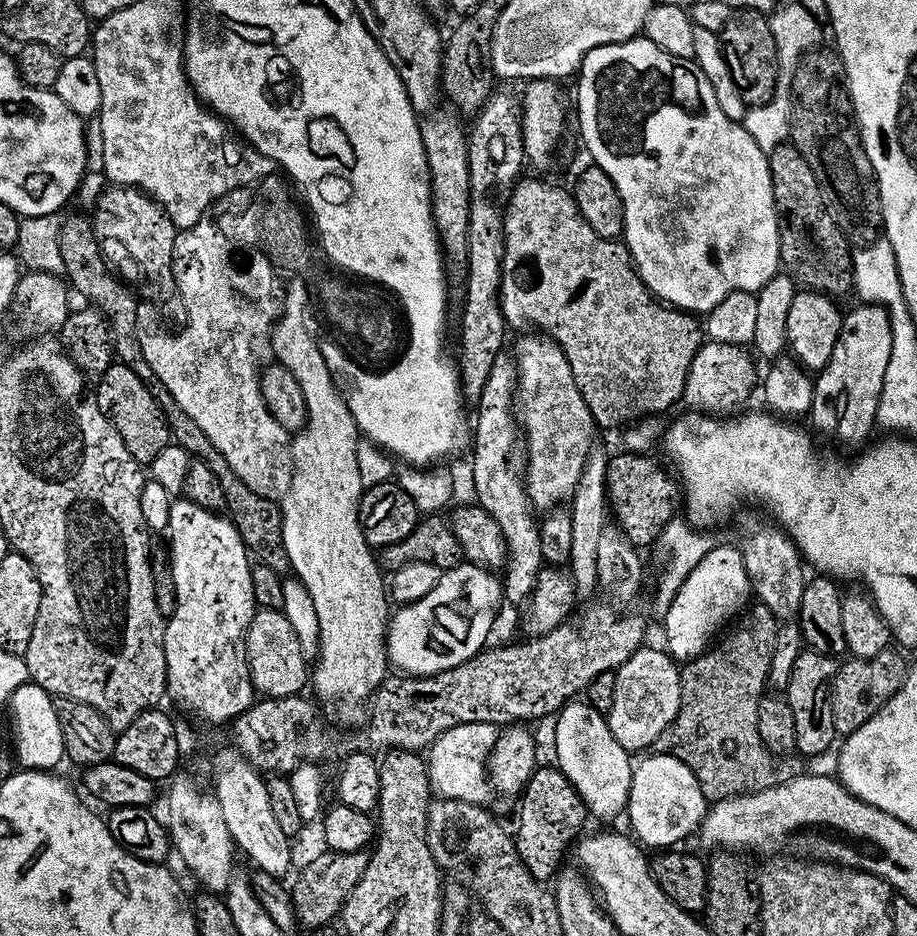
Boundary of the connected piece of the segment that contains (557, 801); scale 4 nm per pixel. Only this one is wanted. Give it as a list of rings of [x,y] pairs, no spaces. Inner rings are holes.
[[[537,766],[532,771],[532,777],[529,778],[524,791],[520,793],[518,803],[520,813],[516,816],[516,832],[514,828],[518,854],[534,879],[541,882],[548,882],[548,879],[551,881],[557,875],[556,867],[559,866],[564,851],[568,847],[569,851],[577,837],[585,831],[584,823],[590,820],[588,808],[578,790],[574,790],[570,778],[566,778],[566,774],[562,774],[555,766]]]

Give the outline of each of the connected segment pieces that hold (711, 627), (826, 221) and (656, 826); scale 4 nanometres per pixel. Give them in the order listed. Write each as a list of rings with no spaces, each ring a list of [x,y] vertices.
[[[724,542],[717,543],[708,551],[706,558],[702,558],[702,562],[690,570],[686,582],[682,582],[678,594],[674,594],[674,602],[670,602],[668,611],[663,613],[663,643],[668,655],[677,662],[687,662],[702,655],[717,633],[749,607],[751,596],[750,578],[746,574],[740,548],[731,548]]]
[[[791,142],[780,144],[769,152],[768,165],[778,214],[778,242],[783,271],[804,290],[825,292],[833,298],[851,293],[853,249],[836,223],[829,201],[818,186],[818,178],[814,178],[814,170],[810,170],[806,158],[802,158]]]
[[[663,754],[648,755],[643,757],[645,760],[641,764],[639,761],[633,767],[626,817],[632,823],[631,835],[641,845],[649,849],[668,850],[699,829],[710,804],[704,799],[704,791],[694,774],[686,765],[678,762],[678,758]]]

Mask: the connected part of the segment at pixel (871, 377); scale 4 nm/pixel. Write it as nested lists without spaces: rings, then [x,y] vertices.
[[[857,303],[857,308],[845,315],[838,342],[830,362],[815,377],[812,386],[810,421],[824,436],[833,436],[840,444],[863,445],[872,428],[877,427],[876,411],[882,398],[882,382],[886,366],[890,366],[890,318],[878,304]]]

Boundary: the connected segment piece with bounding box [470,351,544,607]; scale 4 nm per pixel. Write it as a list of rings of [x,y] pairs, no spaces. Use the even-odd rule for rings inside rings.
[[[502,351],[494,358],[490,378],[478,401],[480,409],[476,412],[476,420],[474,416],[474,431],[470,436],[472,488],[476,491],[475,503],[484,508],[494,522],[498,522],[498,530],[502,530],[507,546],[507,574],[502,578],[503,597],[507,603],[509,601],[514,606],[523,607],[536,587],[537,574],[544,563],[538,516],[528,497],[528,488],[524,485],[526,448],[514,411],[515,399],[516,361],[507,351]]]

